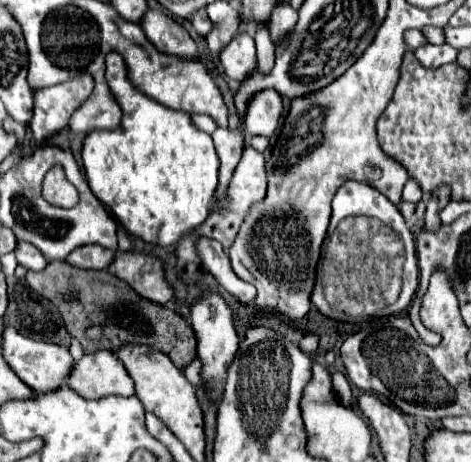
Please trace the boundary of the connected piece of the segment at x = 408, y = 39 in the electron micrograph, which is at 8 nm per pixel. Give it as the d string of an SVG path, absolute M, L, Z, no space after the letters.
M407 30L405 32L405 44L409 50L417 50L419 46L425 44L425 38L421 34L421 30Z

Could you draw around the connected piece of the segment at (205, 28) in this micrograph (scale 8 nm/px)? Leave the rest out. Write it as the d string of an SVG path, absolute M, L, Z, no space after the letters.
M205 10L195 12L193 18L191 18L191 22L193 22L193 28L195 28L201 36L205 36L205 34L209 34L209 32L213 30L213 22L211 22L209 16L205 14Z

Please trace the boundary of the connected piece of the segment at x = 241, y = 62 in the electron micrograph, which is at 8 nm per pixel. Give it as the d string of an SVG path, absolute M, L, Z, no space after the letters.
M239 32L229 46L225 46L225 50L219 56L225 74L237 82L245 82L245 76L249 78L249 74L253 70L257 70L257 48L255 48L255 40L247 34L247 32Z

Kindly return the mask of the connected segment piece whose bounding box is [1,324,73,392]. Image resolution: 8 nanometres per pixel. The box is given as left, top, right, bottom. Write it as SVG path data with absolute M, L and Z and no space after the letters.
M5 326L3 330L3 346L1 346L1 356L5 358L5 362L15 370L15 374L27 384L31 386L35 392L49 392L55 390L63 384L65 376L69 374L71 366L73 366L73 358L69 354L69 350L65 346L57 346L57 344L49 344L49 342L39 342L39 340L31 340L25 338L23 334L19 334L13 326Z

